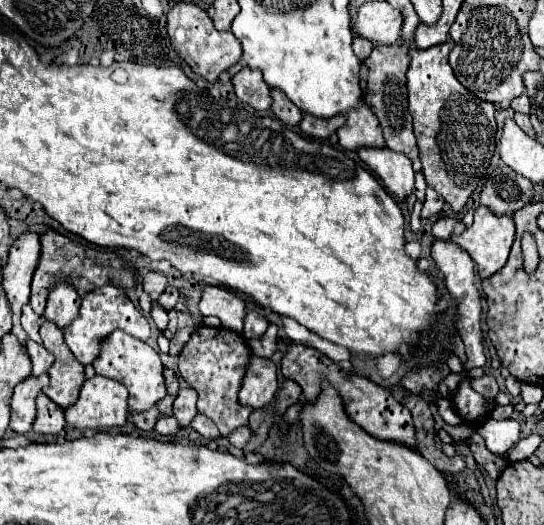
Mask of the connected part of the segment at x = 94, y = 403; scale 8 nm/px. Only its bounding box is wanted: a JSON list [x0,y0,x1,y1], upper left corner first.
[65,376,127,430]

